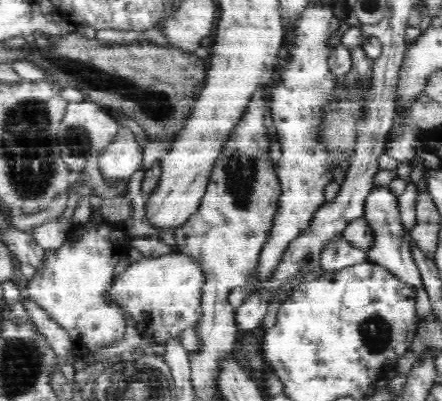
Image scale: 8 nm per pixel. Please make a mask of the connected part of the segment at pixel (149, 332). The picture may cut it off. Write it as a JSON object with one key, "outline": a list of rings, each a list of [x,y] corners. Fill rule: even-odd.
{"outline":[[[172,251],[163,257],[141,258],[115,277],[111,300],[125,311],[141,337],[149,337],[157,344],[177,338],[181,331],[196,328],[202,316],[201,296],[205,272],[193,256]]]}

